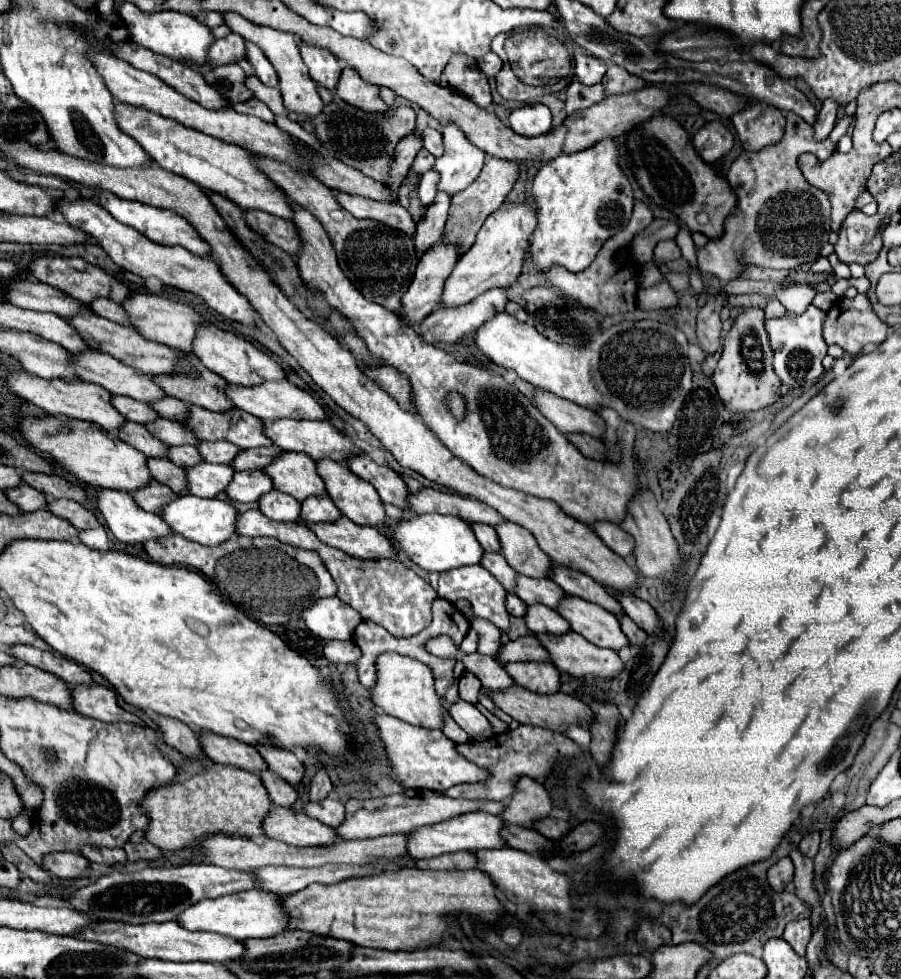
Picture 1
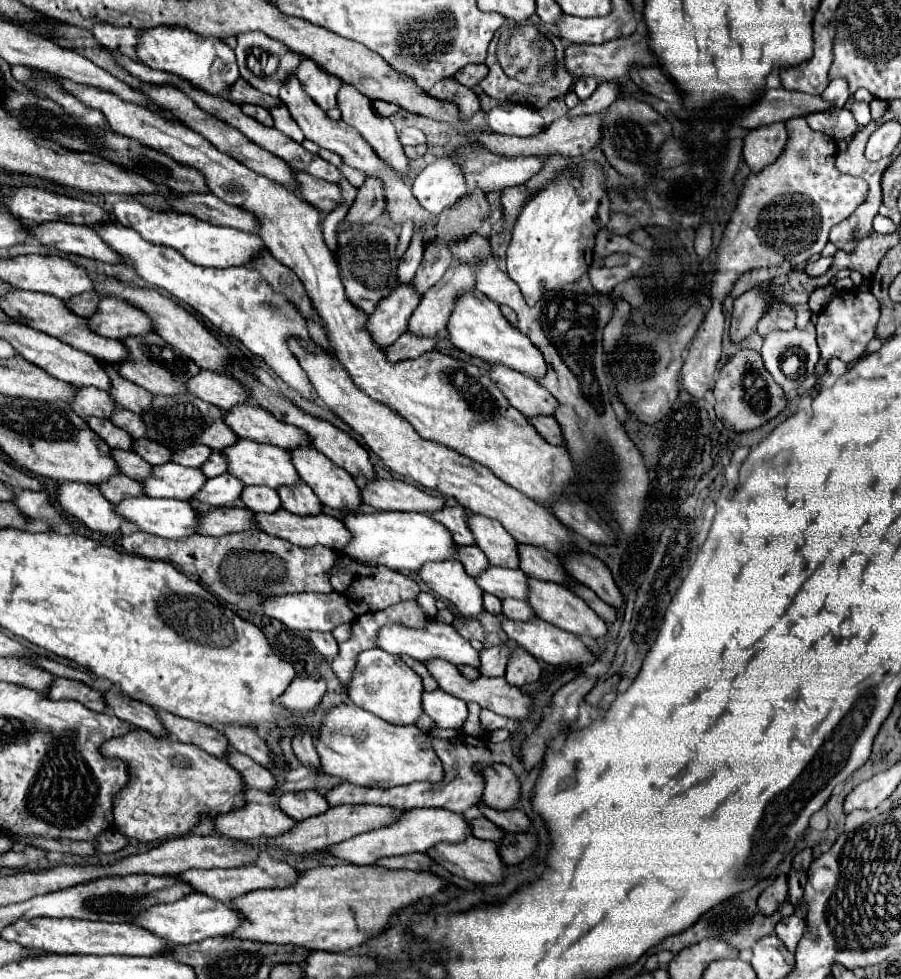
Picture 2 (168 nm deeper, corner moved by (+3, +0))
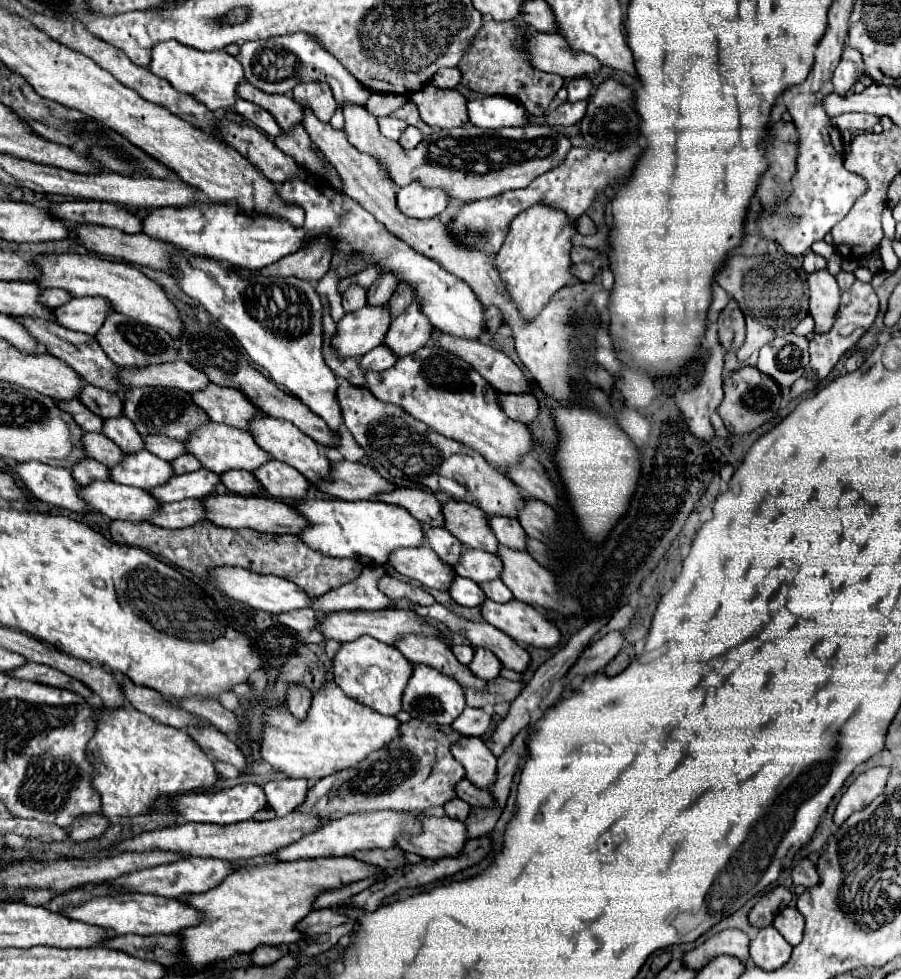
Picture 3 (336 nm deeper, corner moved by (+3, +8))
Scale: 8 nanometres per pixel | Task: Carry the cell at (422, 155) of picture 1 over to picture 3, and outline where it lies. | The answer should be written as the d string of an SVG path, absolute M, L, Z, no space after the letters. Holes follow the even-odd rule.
M408 127L406 131L404 131L404 135L400 137L400 145L404 147L404 149L414 149L418 143L422 141L422 135L420 135L420 131L416 129L416 127Z

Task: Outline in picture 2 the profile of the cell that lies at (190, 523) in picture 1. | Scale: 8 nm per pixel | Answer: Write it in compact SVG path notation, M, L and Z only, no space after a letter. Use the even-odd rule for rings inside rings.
M140 495L128 497L116 503L112 509L122 519L150 535L182 539L196 533L196 509L188 501L152 499Z

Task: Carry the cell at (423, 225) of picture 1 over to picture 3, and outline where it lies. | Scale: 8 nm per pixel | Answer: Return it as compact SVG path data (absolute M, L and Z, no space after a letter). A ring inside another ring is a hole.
M392 271L382 273L368 289L368 303L376 305L376 303L388 303L388 299L392 297L392 293L396 291L398 283L396 283L396 275L392 275Z

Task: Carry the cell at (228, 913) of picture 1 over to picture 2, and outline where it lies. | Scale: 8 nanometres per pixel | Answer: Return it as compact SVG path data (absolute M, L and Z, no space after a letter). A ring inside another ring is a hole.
M192 893L186 895L184 899L178 899L176 903L162 903L160 907L150 907L140 915L140 919L134 919L132 925L138 925L146 931L152 931L156 937L166 939L168 943L196 943L206 937L218 937L218 935L228 935L240 925L240 913L230 907L230 903L222 903L218 899Z

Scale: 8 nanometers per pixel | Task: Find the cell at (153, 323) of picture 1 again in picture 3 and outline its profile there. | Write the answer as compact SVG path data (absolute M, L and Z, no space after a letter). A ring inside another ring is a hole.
M76 297L56 309L56 323L72 331L96 335L110 313L114 313L114 307L108 299Z

